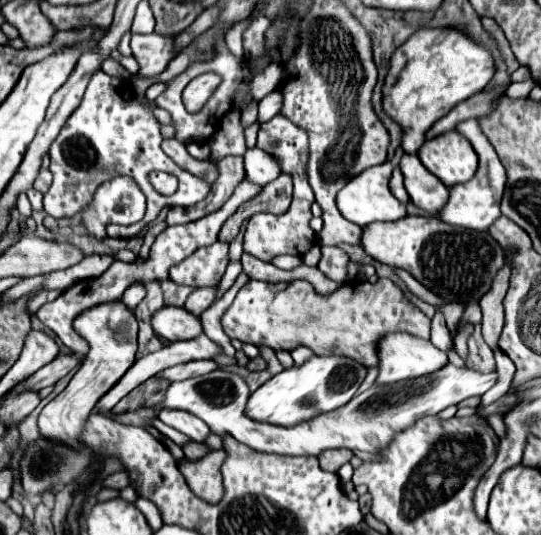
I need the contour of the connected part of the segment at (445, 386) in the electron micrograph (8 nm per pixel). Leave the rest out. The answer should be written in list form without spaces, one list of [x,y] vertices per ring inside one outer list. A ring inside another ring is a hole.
[[[451,363],[429,377],[419,377],[417,381],[401,381],[401,385],[373,385],[369,391],[355,395],[341,409],[317,415],[309,421],[297,423],[293,427],[277,427],[261,421],[251,421],[245,415],[247,405],[247,383],[229,371],[215,369],[203,377],[191,377],[185,381],[173,381],[163,397],[165,409],[183,409],[199,419],[203,419],[213,433],[217,435],[233,435],[237,441],[249,445],[255,451],[279,453],[279,455],[319,455],[325,449],[359,449],[359,451],[379,451],[389,445],[393,433],[413,425],[413,421],[421,419],[421,415],[437,415],[449,405],[457,405],[459,401],[471,395],[483,395],[497,383],[497,373],[477,373],[467,367],[457,369]]]

